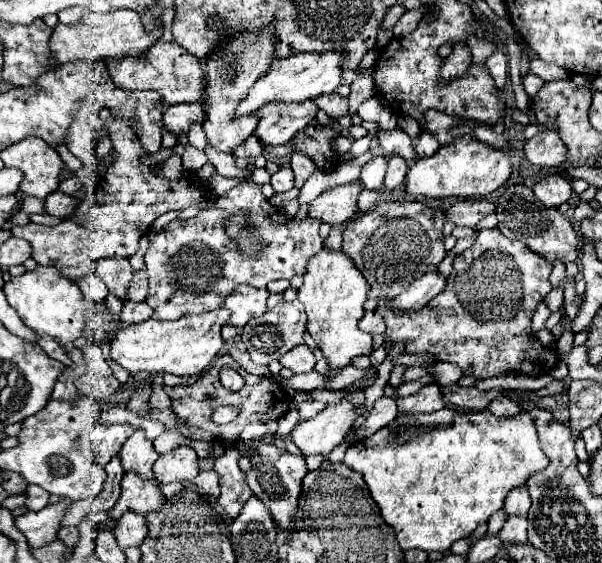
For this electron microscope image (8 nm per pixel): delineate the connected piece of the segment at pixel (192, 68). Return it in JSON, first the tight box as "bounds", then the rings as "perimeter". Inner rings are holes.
{"bounds":[106,42,206,104],"perimeter":[[[156,42],[144,58],[126,58],[122,62],[106,60],[108,72],[112,76],[112,82],[122,88],[122,90],[154,90],[162,96],[166,104],[180,104],[180,102],[198,102],[204,98],[204,88],[206,88],[206,78],[200,62],[192,58],[182,46],[176,42]]]}

